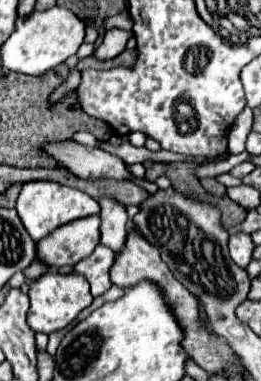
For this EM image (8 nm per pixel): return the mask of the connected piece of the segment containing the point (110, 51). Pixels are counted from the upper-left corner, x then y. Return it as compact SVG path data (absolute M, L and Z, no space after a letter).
M111 28L107 30L101 46L95 50L95 56L101 58L101 60L107 60L107 58L115 58L117 54L121 54L125 50L125 42L131 38L129 32L125 30L119 30L119 28Z

